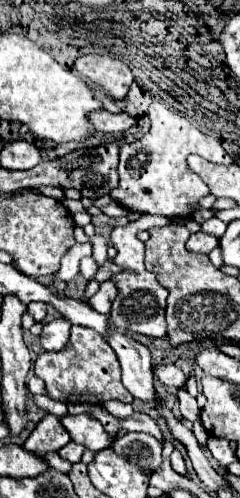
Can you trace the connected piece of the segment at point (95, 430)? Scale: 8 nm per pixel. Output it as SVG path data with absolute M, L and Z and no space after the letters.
M69 414L69 416L63 416L61 422L67 428L67 432L71 434L71 440L81 442L91 452L101 452L101 450L109 448L111 442L115 440L115 436L111 436L109 432L105 432L105 428L101 426L101 422L95 420L93 416L87 416L87 414L71 416Z

